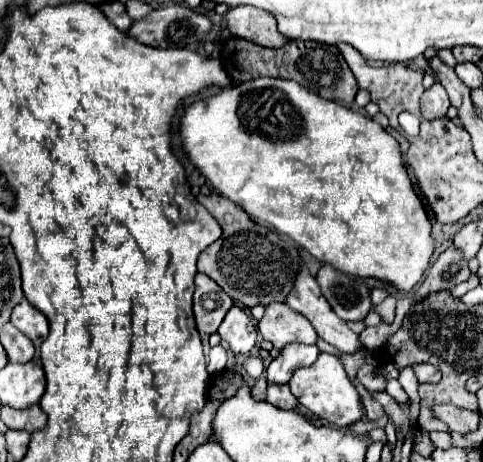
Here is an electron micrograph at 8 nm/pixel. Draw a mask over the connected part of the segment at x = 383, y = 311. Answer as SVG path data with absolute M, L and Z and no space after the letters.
M388 295L388 299L384 303L380 303L376 307L376 311L382 315L382 321L384 323L392 323L394 321L394 311L396 311L396 297Z

